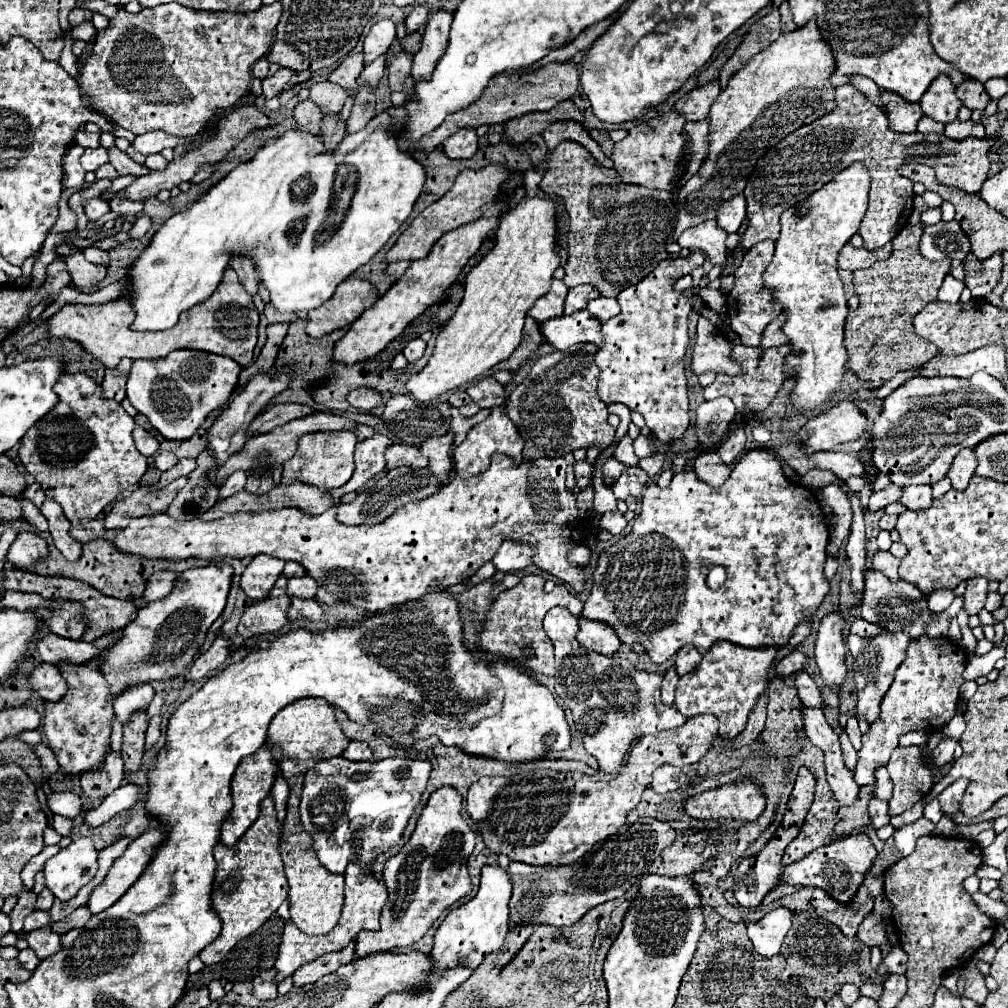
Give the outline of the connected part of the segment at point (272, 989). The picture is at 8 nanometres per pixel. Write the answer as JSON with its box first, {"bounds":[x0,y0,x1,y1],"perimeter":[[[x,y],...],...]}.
{"bounds":[253,969,277,1001],"perimeter":[[[269,969],[269,971],[263,971],[261,975],[257,975],[253,979],[253,997],[259,999],[259,1001],[273,1001],[277,999],[277,987],[271,983],[271,979],[275,977],[275,971]]]}

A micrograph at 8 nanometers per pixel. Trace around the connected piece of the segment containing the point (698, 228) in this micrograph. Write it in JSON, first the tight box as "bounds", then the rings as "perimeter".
{"bounds":[677,219,727,263],"perimeter":[[[713,219],[686,229],[677,242],[682,248],[705,253],[711,259],[711,263],[723,263],[727,259],[725,239],[727,239],[727,231],[719,229],[717,221]]]}

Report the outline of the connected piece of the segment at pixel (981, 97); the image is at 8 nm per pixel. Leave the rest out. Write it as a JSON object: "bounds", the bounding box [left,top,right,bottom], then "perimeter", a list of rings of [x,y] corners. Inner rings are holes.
{"bounds":[957,79,991,111],"perimeter":[[[967,79],[965,83],[961,83],[957,87],[957,97],[971,111],[975,111],[975,109],[977,111],[983,111],[987,107],[987,103],[991,101],[991,97],[983,89],[983,83],[979,83],[975,79]]]}

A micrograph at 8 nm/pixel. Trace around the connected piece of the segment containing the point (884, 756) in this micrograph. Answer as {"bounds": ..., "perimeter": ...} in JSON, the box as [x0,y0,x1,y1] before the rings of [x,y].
{"bounds":[853,637,967,785],"perimeter":[[[919,637],[907,647],[907,657],[895,673],[895,681],[883,697],[881,713],[875,723],[871,723],[869,733],[863,735],[863,747],[857,751],[857,765],[853,777],[857,785],[873,783],[873,771],[879,765],[887,765],[891,751],[897,745],[897,737],[909,731],[935,731],[941,723],[947,723],[955,715],[955,705],[959,701],[959,687],[965,681],[963,669],[967,663],[965,651],[949,641],[947,637]]]}

